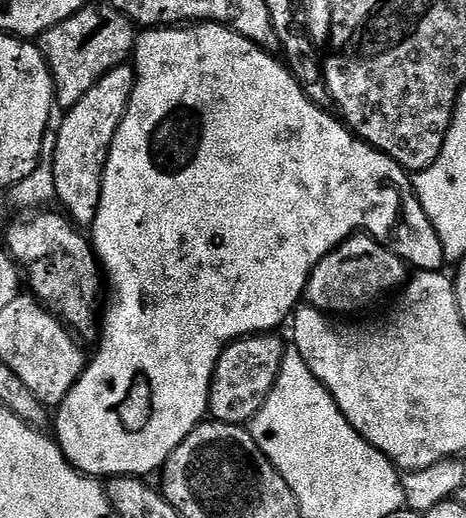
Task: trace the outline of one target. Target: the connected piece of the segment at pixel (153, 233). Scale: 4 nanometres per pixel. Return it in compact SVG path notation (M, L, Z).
M199 23L197 25L171 25L168 27L160 27L157 29L146 29L137 36L134 53L132 56L132 66L134 69L134 92L130 98L128 109L124 113L124 117L120 121L120 129L116 129L116 137L110 146L108 153L108 161L104 169L104 177L102 178L102 192L100 193L100 209L96 213L96 221L92 224L92 246L94 254L97 255L99 264L104 272L105 278L108 280L108 306L105 308L104 314L100 319L100 338L97 340L98 352L87 362L86 368L82 371L82 376L76 381L76 385L72 385L72 389L68 393L68 397L64 397L64 401L59 403L56 408L56 414L52 419L52 431L56 436L56 442L62 449L62 456L70 462L83 475L91 477L113 477L115 475L136 475L139 477L150 477L150 474L161 472L165 468L168 457L178 446L180 441L184 441L184 437L188 437L188 433L192 433L198 427L198 424L207 418L210 402L208 401L208 393L210 392L210 382L212 381L212 373L216 369L216 361L220 361L220 353L224 353L224 349L229 343L234 343L238 339L245 339L248 335L261 335L263 333L273 332L278 329L282 322L289 320L293 316L296 308L303 302L306 294L306 286L310 280L312 269L316 269L316 265L324 258L329 251L335 251L345 239L349 239L351 235L365 233L372 236L377 243L383 243L388 250L396 253L396 257L400 257L408 264L415 272L419 271L442 271L447 262L446 250L440 245L440 237L436 237L436 229L432 225L432 221L428 221L428 213L424 213L424 205L420 205L420 201L414 192L414 184L411 176L403 169L396 161L392 161L384 153L380 153L370 144L359 139L341 118L335 117L329 110L316 106L300 89L300 85L294 76L290 74L290 68L285 62L274 60L275 56L271 52L264 51L257 47L252 41L248 41L240 33L236 33L230 27L221 27L219 23Z

